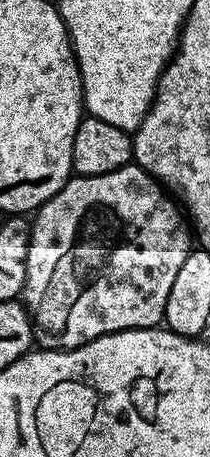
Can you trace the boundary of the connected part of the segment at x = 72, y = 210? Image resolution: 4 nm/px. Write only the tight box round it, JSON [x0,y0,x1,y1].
[21,162,193,349]

